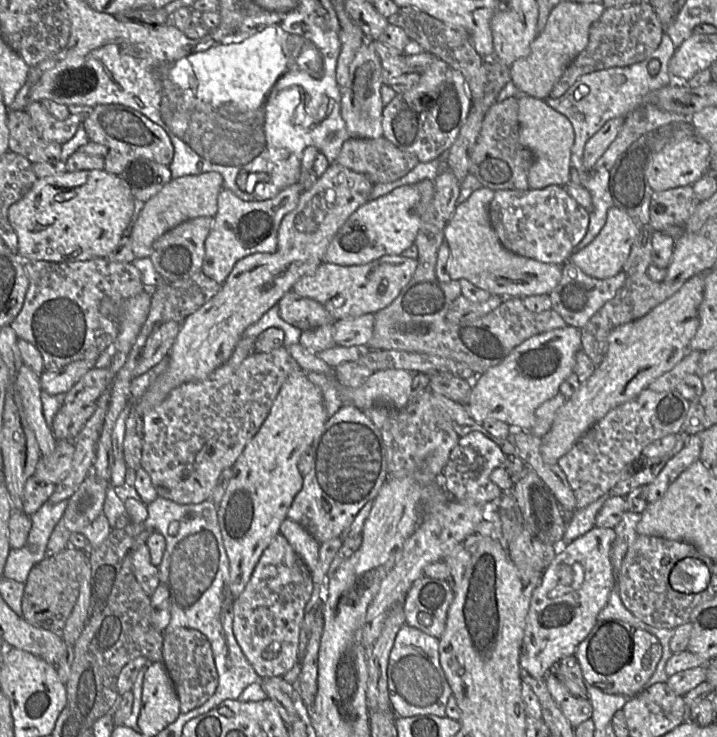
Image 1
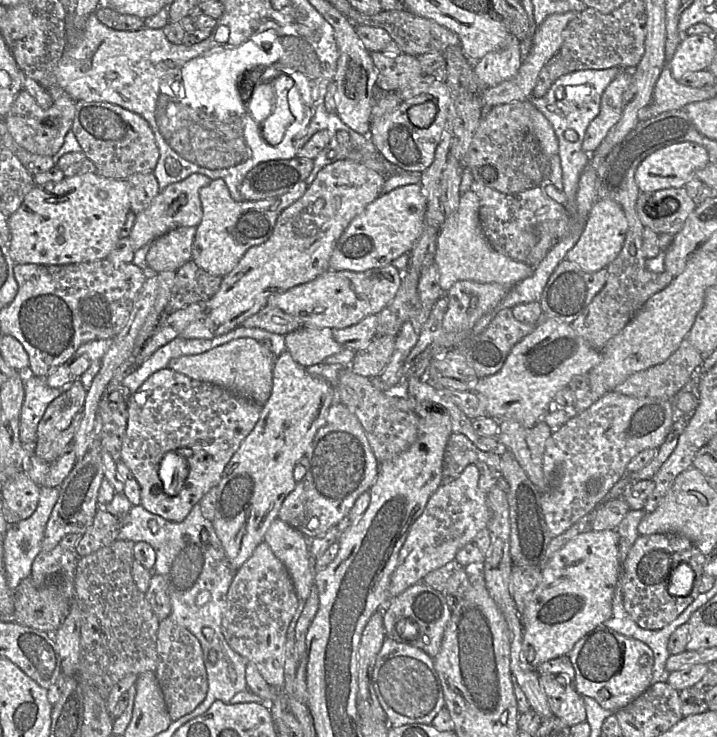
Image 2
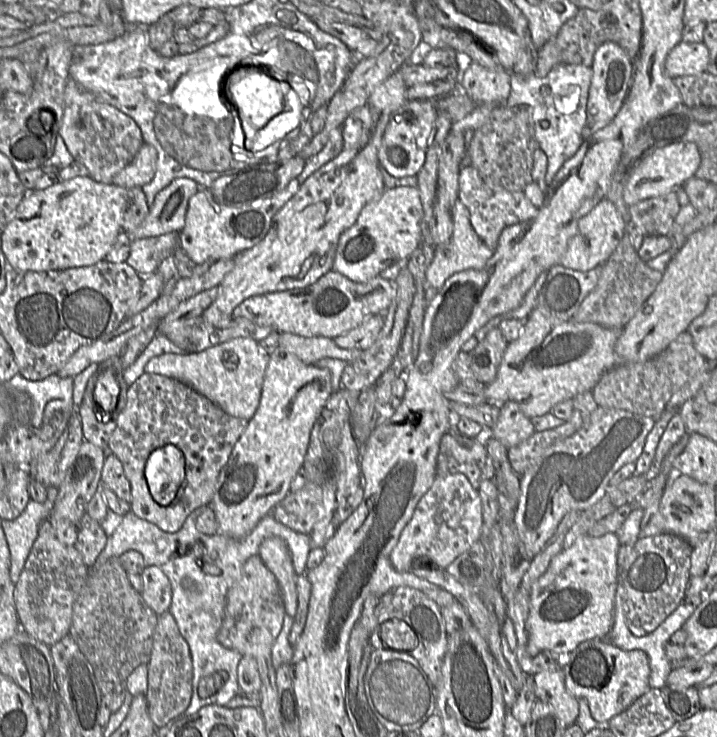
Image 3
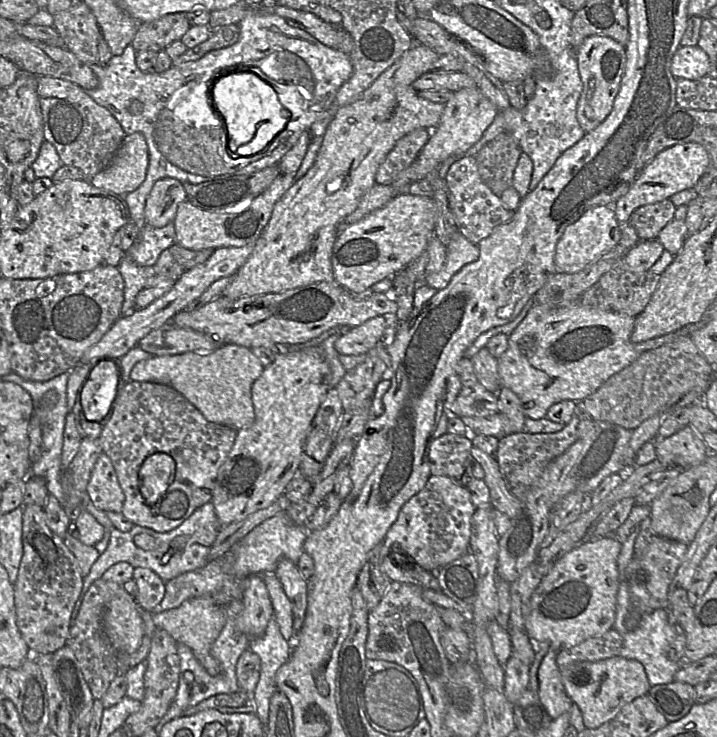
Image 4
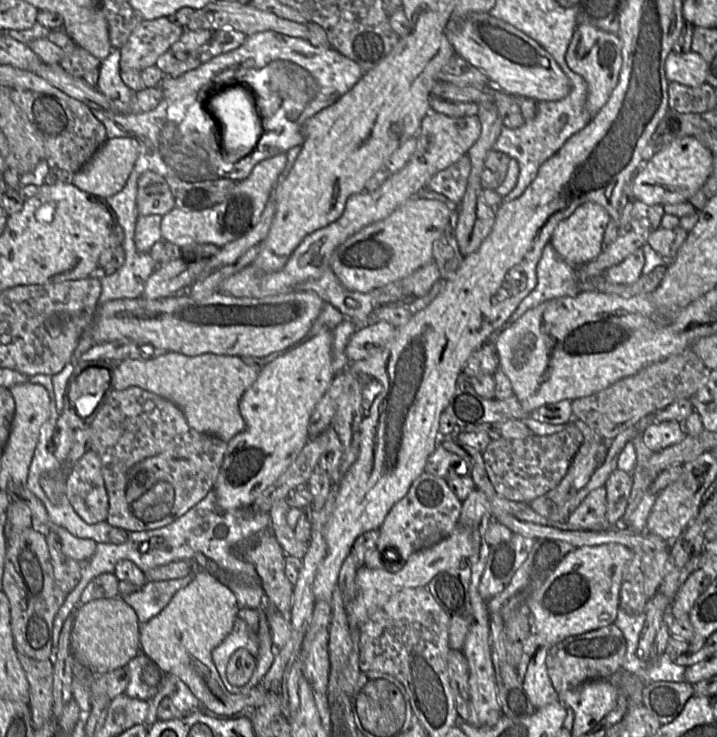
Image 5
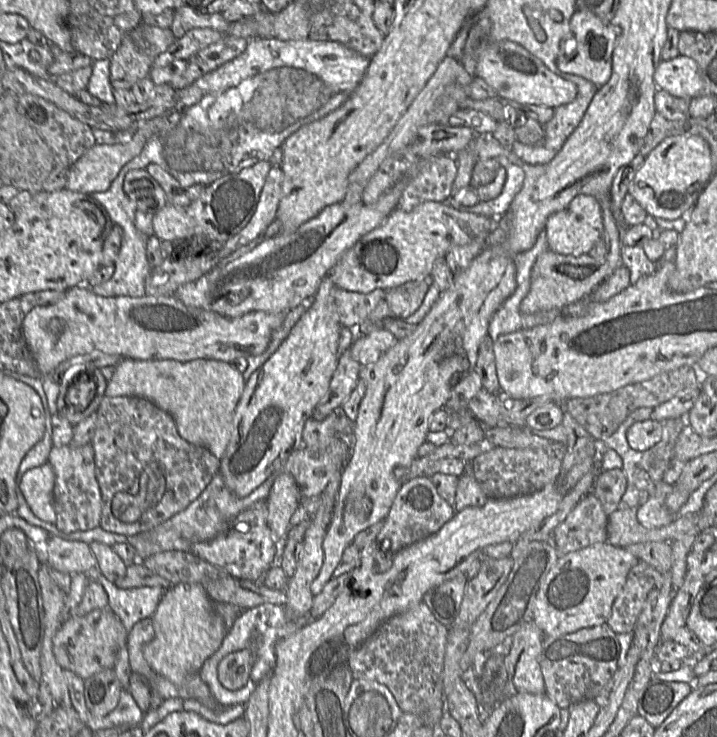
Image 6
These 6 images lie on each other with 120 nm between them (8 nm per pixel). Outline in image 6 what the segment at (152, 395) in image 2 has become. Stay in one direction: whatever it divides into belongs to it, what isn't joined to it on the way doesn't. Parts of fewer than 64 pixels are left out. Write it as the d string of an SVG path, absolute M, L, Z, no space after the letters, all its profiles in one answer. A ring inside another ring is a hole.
M104 396L96 410L96 415L96 429L91 441L91 445L94 450L95 476L99 484L102 498L102 512L99 526L107 532L131 537L138 533L149 531L157 527L161 523L167 521L174 515L186 509L186 507L202 493L202 491L212 480L213 476L219 472L220 459L214 456L205 447L191 444L184 440L178 434L176 424L172 416L145 398L135 396Z

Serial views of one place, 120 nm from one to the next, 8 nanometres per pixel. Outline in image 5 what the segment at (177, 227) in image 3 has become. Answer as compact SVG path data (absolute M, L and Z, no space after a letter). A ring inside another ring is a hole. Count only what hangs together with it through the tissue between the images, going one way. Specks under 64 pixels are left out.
M151 171L143 172L137 180L136 205L139 215L161 215L175 208L175 199L165 177Z

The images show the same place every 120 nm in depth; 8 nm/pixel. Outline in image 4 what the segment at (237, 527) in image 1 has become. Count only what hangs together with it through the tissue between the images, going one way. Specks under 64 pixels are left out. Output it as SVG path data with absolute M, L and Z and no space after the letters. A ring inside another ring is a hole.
M320 345L320 347L311 346L302 350L295 350L288 353L277 353L271 364L266 366L262 374L254 381L251 388L251 399L254 407L255 420L250 426L237 430L237 436L235 438L234 444L226 460L218 470L215 487L212 494L211 503L213 504L214 511L221 526L229 525L233 522L243 520L250 514L270 506L277 498L285 493L291 481L297 475L299 475L299 468L301 464L302 453L304 451L305 439L307 437L309 427L321 403L324 401L328 390L331 388L331 378L332 371L321 352Z

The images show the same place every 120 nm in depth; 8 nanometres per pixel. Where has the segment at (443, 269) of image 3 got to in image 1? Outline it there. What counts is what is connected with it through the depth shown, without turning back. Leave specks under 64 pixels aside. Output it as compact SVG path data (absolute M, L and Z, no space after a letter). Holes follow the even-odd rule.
M480 188L457 205L444 227L444 242L450 249L447 271L451 280L466 279L473 285L500 297L550 294L562 277L562 265L547 264L507 250L492 227L489 207L495 191Z

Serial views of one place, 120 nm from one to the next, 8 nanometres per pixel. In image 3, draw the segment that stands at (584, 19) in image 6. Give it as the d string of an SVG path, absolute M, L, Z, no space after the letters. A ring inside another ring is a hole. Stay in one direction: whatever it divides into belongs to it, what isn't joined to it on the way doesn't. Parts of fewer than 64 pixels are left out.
M608 41L596 50L591 69L592 79L587 101L587 117L582 130L583 140L589 139L610 124L621 109L631 86L634 61L627 56L617 43Z

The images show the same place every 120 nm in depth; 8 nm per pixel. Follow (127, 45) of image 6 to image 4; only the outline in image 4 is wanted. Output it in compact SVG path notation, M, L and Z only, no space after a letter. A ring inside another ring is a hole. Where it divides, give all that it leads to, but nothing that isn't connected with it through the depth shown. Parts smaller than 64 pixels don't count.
M187 12L166 14L151 22L139 23L131 42L136 52L144 50L161 51L189 30L191 24Z

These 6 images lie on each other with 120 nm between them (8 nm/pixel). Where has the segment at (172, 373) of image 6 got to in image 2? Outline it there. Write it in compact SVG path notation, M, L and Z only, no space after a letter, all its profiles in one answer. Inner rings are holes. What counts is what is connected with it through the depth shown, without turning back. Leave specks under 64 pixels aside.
M238 338L198 355L172 359L168 368L191 379L211 383L263 406L270 397L275 356L264 343Z

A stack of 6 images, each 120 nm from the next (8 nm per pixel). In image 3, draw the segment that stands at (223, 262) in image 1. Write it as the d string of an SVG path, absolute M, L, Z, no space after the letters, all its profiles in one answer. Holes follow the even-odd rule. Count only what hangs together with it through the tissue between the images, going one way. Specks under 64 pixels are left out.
M293 179L279 193L256 204L228 207L218 204L209 189L200 188L189 200L179 247L197 264L234 258L264 239L276 213L297 193L301 183Z

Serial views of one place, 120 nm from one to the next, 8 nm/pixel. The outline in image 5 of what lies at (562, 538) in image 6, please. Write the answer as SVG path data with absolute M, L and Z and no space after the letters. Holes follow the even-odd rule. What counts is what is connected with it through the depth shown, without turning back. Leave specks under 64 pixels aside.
M600 486L588 493L567 518L575 530L604 531L612 527L606 519L606 488Z

